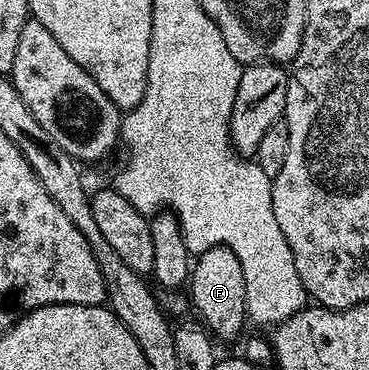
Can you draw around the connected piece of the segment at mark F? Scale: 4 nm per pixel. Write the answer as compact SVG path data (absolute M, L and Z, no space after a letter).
M210 248L198 253L189 277L191 288L191 304L199 314L202 327L212 337L220 336L223 340L231 340L243 328L243 320L248 319L247 295L245 294L245 274L241 270L241 262L237 262L237 254L228 248Z

